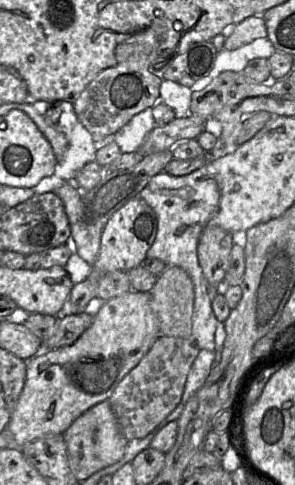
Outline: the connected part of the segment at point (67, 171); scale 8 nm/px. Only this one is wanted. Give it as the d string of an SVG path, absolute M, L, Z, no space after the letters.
M60 102L61 115L56 127L65 135L68 146L63 158L57 161L54 173L42 179L37 192L52 192L66 182L73 182L77 172L87 163L95 160L99 144L82 125L75 113L74 104Z

